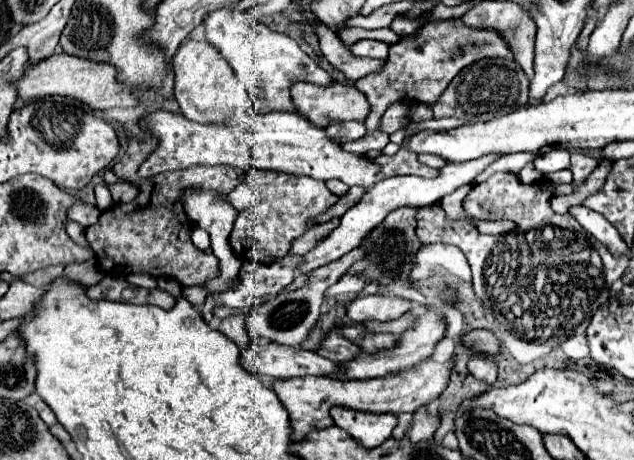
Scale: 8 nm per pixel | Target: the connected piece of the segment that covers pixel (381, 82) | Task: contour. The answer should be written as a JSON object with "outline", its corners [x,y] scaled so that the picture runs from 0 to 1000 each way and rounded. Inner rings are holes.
{"outline":[[[727,37],[677,46],[658,72],[632,80],[626,93],[614,98],[614,124],[601,154],[591,154],[563,172],[560,189],[573,207],[579,207],[579,220],[585,224],[585,241],[579,259],[573,263],[579,276],[579,289],[569,302],[538,311],[541,328],[560,333],[560,337],[576,337],[585,324],[601,328],[614,311],[614,293],[598,280],[601,254],[617,224],[632,215],[655,220],[655,224],[686,224],[696,198],[711,180],[711,172],[730,146],[749,133],[778,128],[778,124],[812,133],[809,111],[803,111],[797,80],[784,63],[749,63],[733,54]]]}

